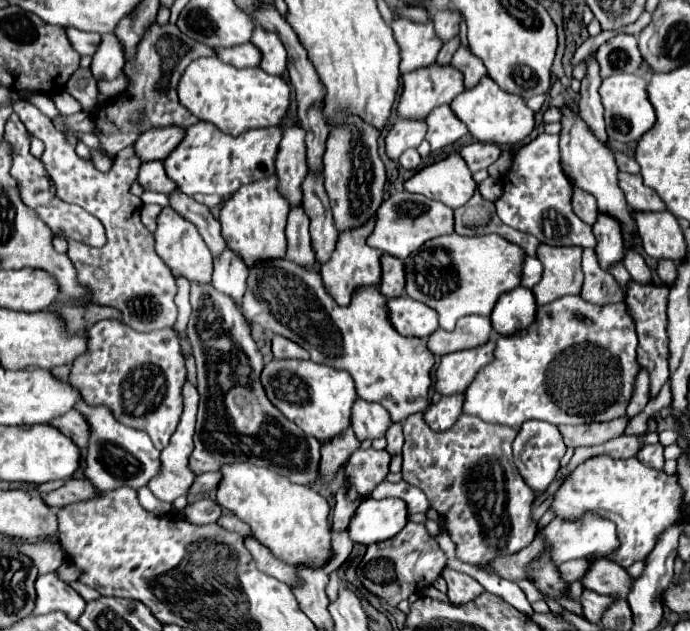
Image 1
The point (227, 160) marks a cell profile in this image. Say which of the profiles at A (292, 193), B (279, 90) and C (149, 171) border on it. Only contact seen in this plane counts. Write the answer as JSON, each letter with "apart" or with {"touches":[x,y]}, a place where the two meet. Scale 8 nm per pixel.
{"A":{"touches":[278,149]},"B":{"touches":[239,133]},"C":{"touches":[168,176]}}

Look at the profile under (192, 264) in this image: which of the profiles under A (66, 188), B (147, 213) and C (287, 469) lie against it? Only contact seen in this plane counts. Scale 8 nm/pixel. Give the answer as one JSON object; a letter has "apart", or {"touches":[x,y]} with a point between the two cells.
{"A":{"touches":[160,256]},"B":{"touches":[156,219]},"C":{"touches":[200,282]}}

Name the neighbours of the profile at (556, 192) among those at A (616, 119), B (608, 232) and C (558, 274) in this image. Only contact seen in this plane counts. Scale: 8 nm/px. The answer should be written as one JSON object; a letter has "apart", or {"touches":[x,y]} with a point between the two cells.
{"A":"apart","B":{"touches":[594,236]},"C":{"touches":[563,245]}}

